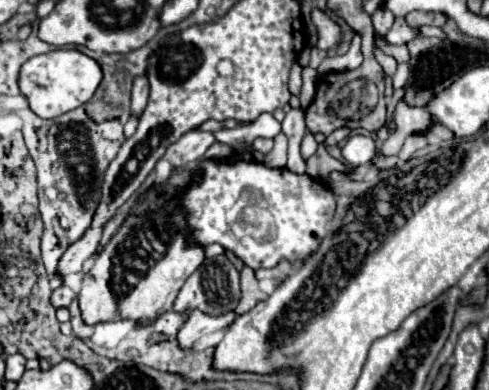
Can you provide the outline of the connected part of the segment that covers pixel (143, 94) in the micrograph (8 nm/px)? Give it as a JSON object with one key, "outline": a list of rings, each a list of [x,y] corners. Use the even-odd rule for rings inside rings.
{"outline":[[[146,74],[136,76],[134,78],[134,88],[132,88],[132,114],[140,116],[140,112],[146,108],[148,92],[150,92],[150,86],[148,86]]]}

